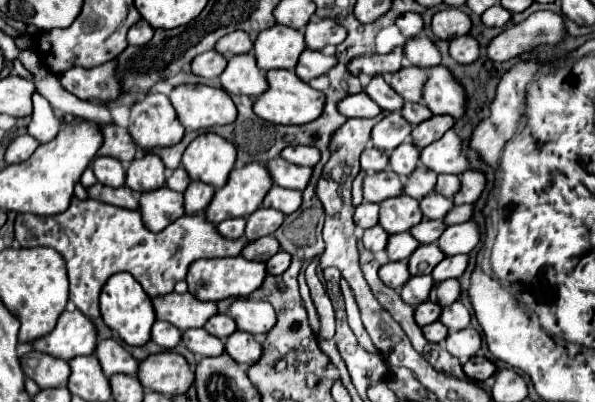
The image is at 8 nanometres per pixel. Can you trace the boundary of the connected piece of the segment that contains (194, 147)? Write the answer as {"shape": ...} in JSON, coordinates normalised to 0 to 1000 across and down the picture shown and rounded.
{"shape":[[[336,333],[309,378],[306,413],[323,448],[373,468],[397,403],[397,373],[366,333]]]}

